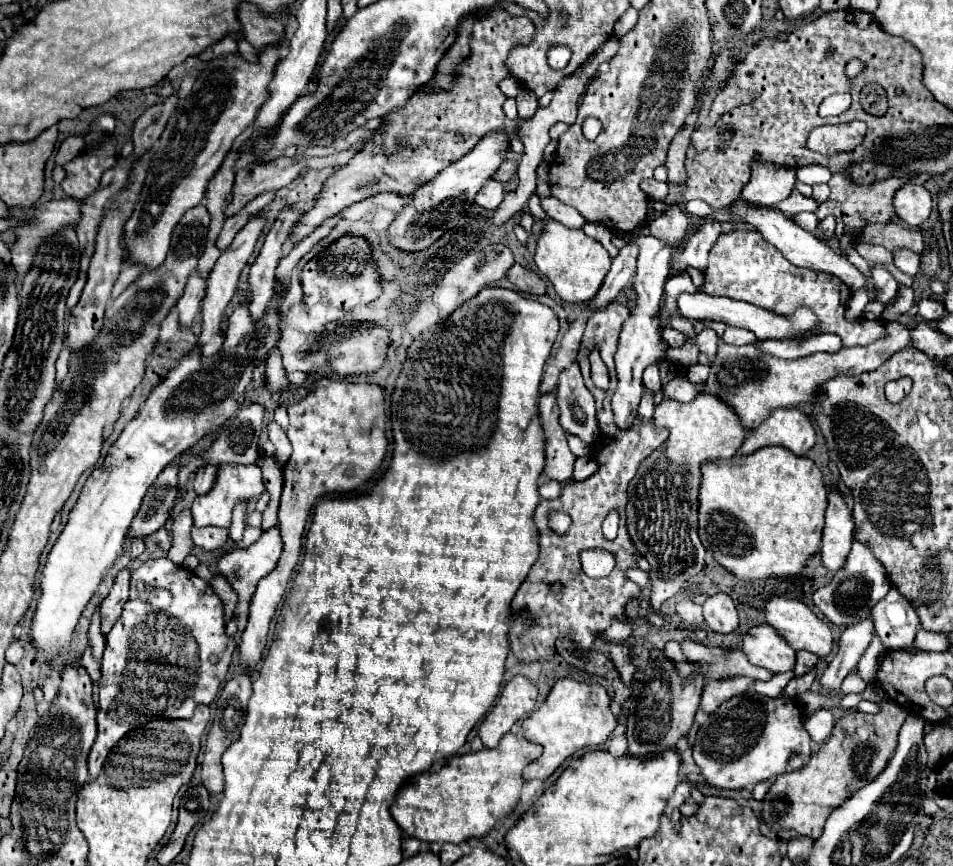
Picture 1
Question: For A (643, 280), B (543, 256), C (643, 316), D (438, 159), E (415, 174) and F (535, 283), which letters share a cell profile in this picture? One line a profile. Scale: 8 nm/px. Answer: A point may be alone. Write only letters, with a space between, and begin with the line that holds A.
A C
B
D E
F

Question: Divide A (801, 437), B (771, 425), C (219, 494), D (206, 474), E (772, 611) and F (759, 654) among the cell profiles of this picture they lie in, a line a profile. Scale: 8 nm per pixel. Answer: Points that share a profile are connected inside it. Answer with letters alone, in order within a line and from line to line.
A B
C
D
E
F

